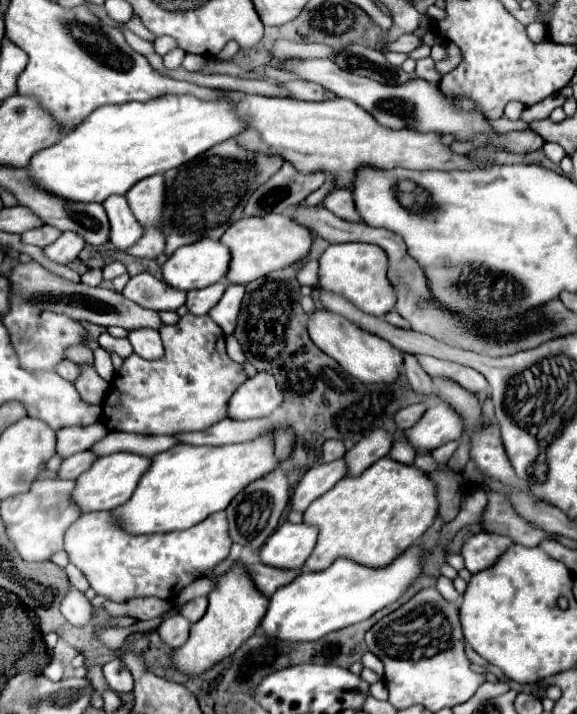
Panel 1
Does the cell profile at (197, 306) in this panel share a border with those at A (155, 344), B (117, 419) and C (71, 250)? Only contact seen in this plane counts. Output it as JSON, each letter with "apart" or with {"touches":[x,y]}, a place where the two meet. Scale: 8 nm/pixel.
{"A":"apart","B":{"touches":[196,314]},"C":"apart"}

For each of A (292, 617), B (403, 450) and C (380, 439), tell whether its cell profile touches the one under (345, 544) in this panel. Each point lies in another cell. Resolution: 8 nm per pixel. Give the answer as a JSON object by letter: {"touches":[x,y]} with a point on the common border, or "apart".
{"A":{"touches":[358,562]},"B":{"touches":[400,462]},"C":{"touches":[367,467]}}

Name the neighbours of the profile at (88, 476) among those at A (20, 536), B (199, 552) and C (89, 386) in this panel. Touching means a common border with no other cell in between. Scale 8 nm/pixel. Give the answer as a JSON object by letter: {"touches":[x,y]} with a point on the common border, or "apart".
{"A":{"touches":[74,501]},"B":{"touches":[95,511]},"C":"apart"}

